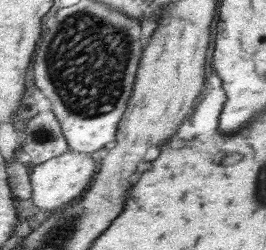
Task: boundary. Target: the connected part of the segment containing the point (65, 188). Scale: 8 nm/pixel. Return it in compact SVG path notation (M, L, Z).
M69 149L59 157L39 165L31 166L30 178L33 186L33 201L42 211L58 211L88 191L93 177L97 175L97 163L91 154Z

